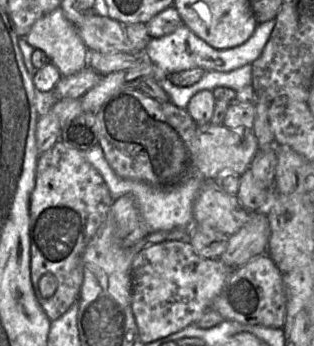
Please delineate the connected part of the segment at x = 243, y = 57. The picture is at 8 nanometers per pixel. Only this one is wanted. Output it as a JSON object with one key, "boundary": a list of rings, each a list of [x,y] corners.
{"boundary":[[[275,19],[257,25],[252,36],[242,45],[230,49],[215,49],[193,33],[184,23],[174,32],[159,38],[151,38],[144,56],[147,60],[170,76],[194,68],[208,71],[230,72],[252,64],[261,54],[275,26]]]}

